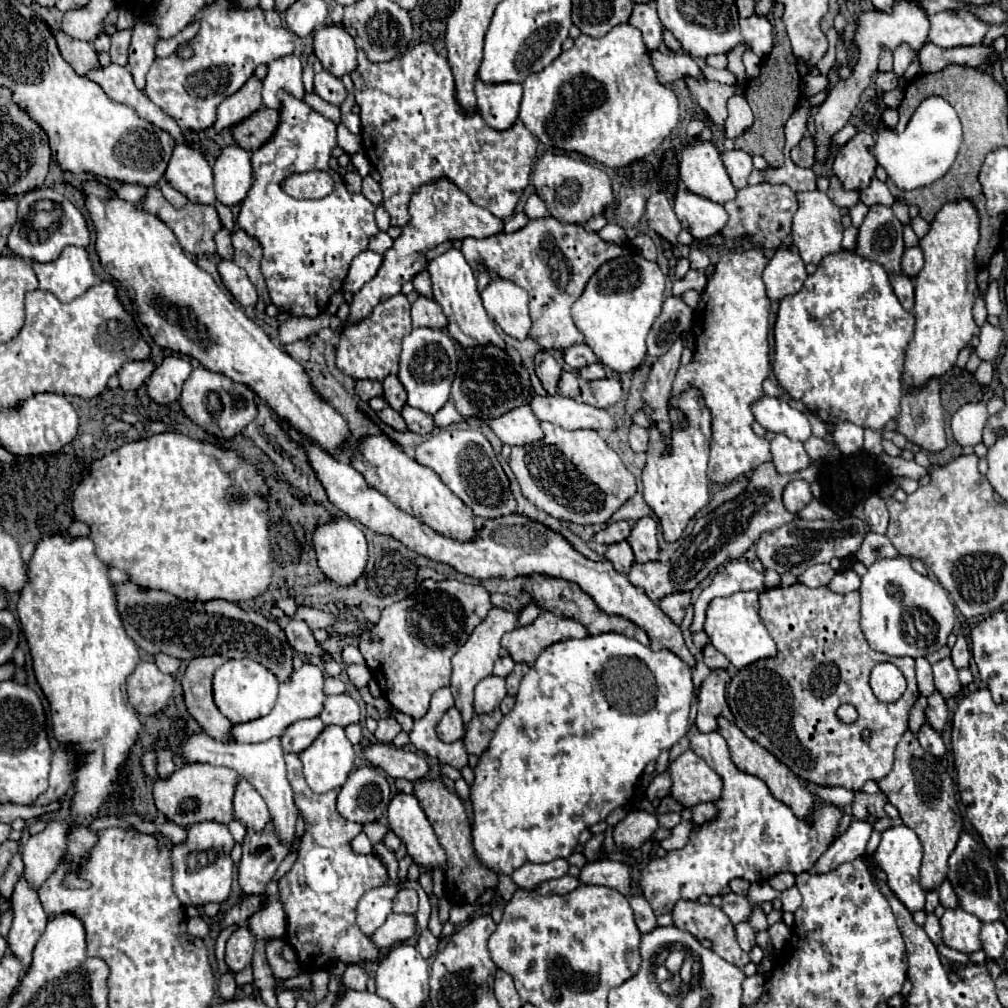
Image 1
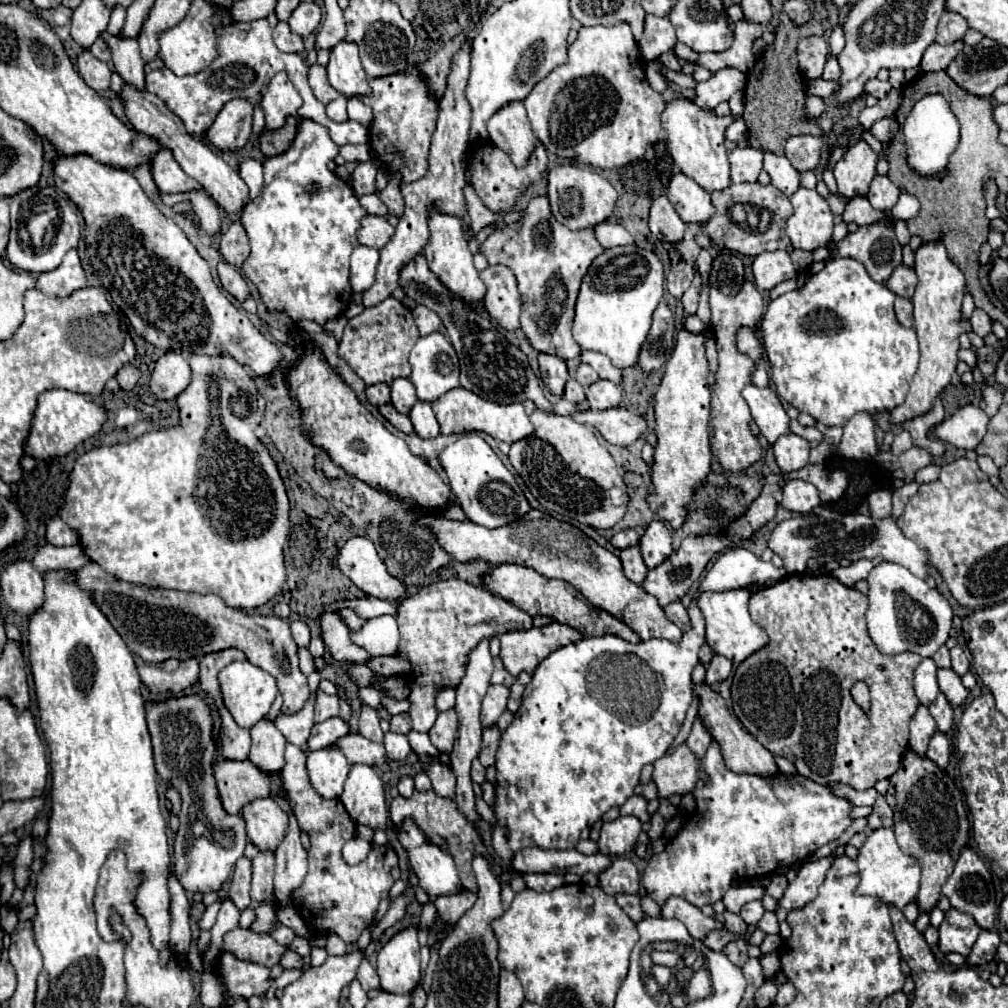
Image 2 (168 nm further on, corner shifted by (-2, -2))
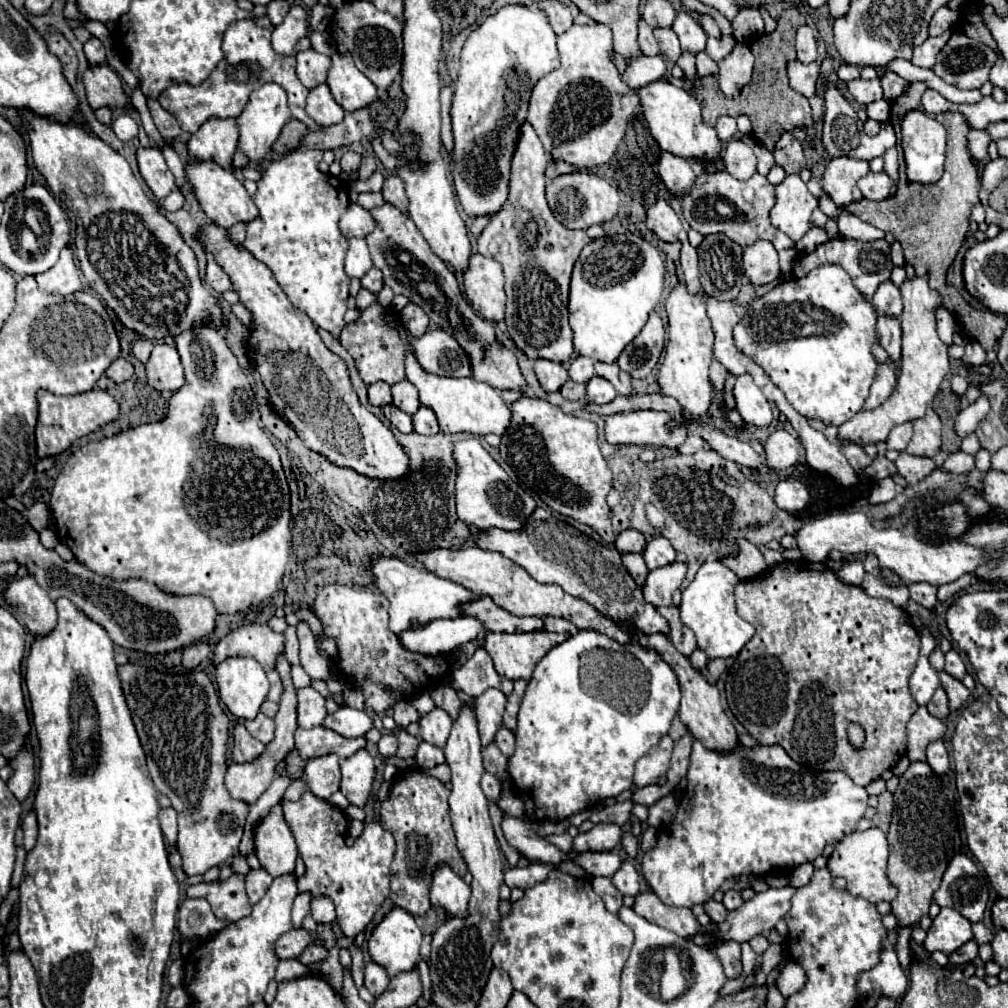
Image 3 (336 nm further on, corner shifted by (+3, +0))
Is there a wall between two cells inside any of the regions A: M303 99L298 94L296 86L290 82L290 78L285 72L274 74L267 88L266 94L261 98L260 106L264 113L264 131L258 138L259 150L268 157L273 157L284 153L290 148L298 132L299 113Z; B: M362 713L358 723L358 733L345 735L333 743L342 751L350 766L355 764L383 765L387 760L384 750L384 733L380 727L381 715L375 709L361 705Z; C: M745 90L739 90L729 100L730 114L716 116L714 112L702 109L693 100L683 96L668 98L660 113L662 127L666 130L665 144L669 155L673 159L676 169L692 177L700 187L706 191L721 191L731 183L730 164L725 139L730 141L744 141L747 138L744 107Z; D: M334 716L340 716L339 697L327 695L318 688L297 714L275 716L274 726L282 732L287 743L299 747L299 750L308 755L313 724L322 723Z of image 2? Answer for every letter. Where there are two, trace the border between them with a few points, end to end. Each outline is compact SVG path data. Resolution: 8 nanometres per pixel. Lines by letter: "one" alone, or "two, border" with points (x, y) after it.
A: two, border (298, 117), (288, 117), (279, 129), (264, 130)
B: two, border (357, 733), (370, 739), (382, 744)
C: two, border (743, 117), (737, 118), (725, 129), (725, 138)
D: two, border (314, 693), (312, 718), (315, 723)

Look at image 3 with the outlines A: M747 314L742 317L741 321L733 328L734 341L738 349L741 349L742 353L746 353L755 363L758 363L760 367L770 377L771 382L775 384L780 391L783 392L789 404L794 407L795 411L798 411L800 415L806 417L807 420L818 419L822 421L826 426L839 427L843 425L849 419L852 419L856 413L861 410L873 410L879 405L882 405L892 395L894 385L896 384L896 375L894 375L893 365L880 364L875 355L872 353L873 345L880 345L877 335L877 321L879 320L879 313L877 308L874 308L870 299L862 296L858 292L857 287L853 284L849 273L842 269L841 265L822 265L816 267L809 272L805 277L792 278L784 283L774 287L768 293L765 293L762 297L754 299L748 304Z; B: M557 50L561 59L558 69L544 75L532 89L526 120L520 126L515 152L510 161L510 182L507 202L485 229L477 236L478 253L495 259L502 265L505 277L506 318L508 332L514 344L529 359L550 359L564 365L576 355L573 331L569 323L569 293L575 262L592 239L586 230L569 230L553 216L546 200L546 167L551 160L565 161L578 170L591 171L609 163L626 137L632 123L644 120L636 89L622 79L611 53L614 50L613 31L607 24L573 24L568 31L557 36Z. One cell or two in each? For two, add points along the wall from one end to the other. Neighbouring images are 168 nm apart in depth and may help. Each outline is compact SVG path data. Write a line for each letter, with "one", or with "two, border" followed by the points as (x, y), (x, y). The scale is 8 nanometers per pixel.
A: two, border (880, 364), (870, 385), (868, 397), (862, 404), (862, 409)
B: two, border (526, 119), (538, 139), (551, 159)

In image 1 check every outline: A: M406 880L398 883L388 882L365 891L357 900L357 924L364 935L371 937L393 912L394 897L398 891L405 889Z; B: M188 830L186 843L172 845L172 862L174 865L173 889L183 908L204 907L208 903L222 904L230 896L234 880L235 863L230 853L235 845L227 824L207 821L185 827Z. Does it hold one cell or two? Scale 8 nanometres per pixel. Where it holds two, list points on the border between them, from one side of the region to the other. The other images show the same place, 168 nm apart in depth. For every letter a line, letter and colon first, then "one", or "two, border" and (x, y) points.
A: one
B: one

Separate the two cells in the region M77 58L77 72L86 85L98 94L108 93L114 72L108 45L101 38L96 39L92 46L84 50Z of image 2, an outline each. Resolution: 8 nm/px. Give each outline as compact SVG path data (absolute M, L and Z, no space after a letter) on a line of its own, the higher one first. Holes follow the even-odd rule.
M96 39L94 43L92 43L92 46L89 47L90 53L96 57L96 59L99 59L99 61L104 61L106 63L112 64L112 56L110 49L108 48L108 45L101 39Z
M89 49L84 50L77 58L77 72L86 85L97 91L98 94L108 93L114 72L112 64L99 61Z

